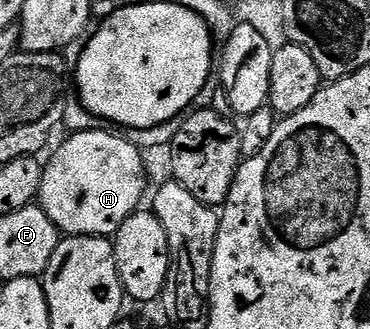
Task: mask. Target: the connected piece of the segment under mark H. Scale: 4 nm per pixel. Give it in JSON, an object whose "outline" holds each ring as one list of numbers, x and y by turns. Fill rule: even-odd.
{"outline":[[99,129,69,134,69,139,44,163,44,176,38,196,39,206,65,236,115,236,116,230,141,206,146,188,144,157,131,138,123,139,115,130]]}

